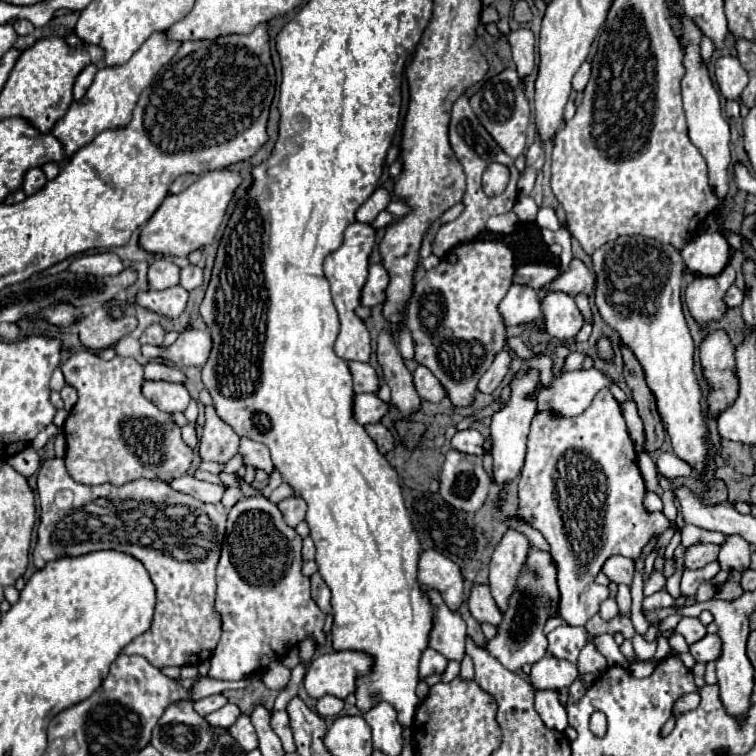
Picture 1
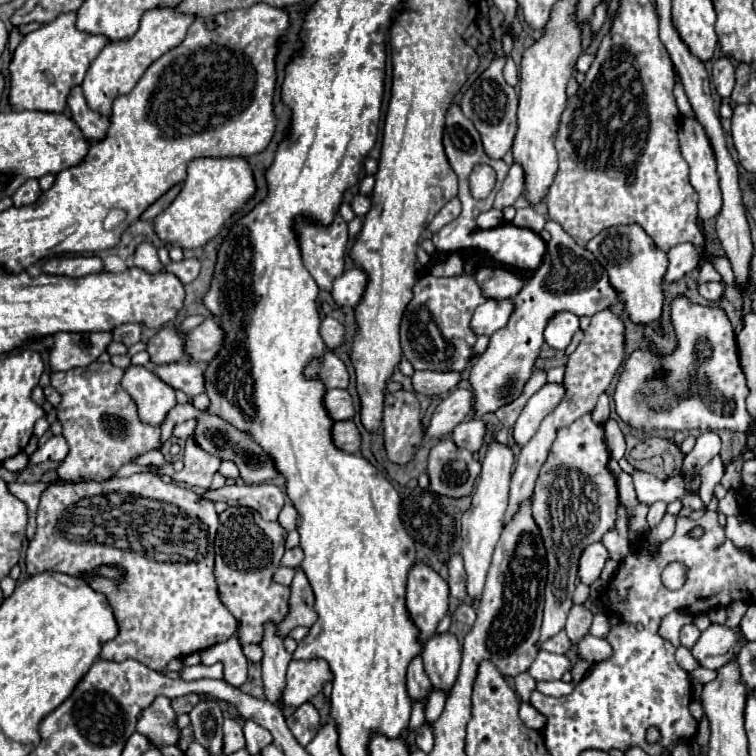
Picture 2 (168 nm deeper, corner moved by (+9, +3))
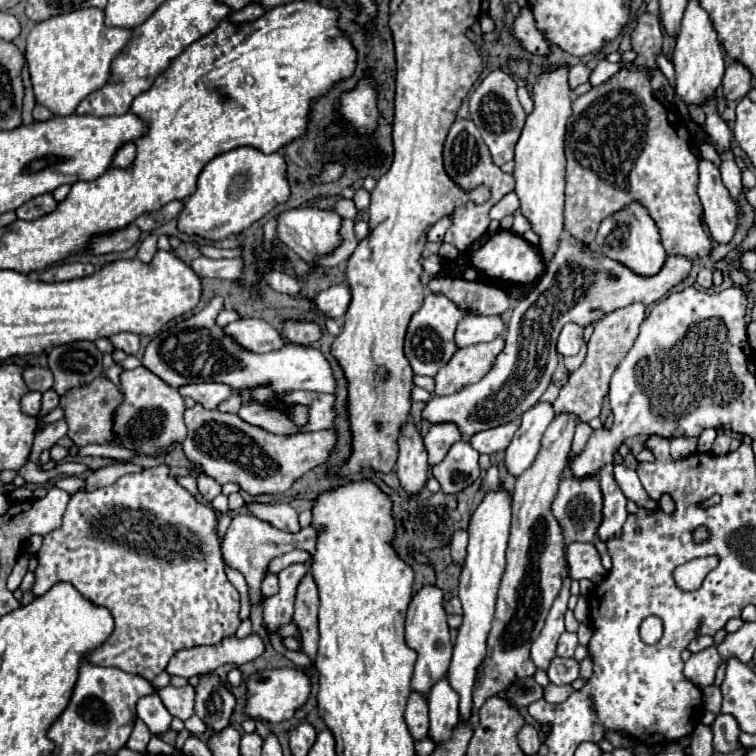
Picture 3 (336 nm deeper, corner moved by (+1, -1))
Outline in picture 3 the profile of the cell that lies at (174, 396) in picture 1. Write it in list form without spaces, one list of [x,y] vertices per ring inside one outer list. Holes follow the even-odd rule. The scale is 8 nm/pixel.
[[[136,367],[132,371],[120,373],[120,391],[124,401],[116,407],[112,415],[114,445],[136,451],[138,457],[160,457],[170,445],[180,445],[186,437],[184,425],[184,399],[178,389],[166,385],[146,367]]]

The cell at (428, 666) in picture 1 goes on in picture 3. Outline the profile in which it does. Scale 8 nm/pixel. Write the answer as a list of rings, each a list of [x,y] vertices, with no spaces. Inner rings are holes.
[[[412,693],[406,705],[406,725],[414,741],[420,741],[428,735],[428,703],[420,693]]]

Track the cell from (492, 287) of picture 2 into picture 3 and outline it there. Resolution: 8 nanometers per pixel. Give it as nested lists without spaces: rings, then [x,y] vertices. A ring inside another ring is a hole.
[[[434,277],[428,281],[434,295],[446,295],[458,309],[474,315],[502,315],[510,309],[510,297],[504,289],[464,279]]]

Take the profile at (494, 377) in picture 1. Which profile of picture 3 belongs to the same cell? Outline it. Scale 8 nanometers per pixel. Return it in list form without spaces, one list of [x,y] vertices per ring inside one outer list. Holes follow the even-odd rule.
[[[434,425],[430,427],[428,435],[424,437],[424,447],[428,451],[428,465],[434,467],[438,465],[448,449],[460,441],[460,433],[456,433],[456,425]]]

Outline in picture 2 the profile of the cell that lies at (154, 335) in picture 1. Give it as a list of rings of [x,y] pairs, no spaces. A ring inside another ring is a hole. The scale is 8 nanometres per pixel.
[[[124,323],[114,329],[114,341],[120,341],[124,345],[134,345],[140,341],[142,335],[142,325],[140,323]]]

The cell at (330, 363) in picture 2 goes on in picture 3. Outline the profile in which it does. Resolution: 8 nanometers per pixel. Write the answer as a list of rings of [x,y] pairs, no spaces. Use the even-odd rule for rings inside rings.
[[[214,297],[200,313],[170,323],[148,343],[142,357],[142,365],[176,389],[190,383],[216,381],[226,383],[236,391],[270,385],[274,391],[302,389],[314,393],[334,393],[336,385],[332,377],[332,367],[318,349],[286,345],[284,349],[266,355],[252,353],[240,347],[230,335],[226,335],[224,327],[216,325],[216,317],[222,309],[224,299]]]

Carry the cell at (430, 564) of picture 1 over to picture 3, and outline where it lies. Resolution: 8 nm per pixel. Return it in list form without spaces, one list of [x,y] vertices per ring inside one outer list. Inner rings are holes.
[[[434,585],[422,587],[420,593],[412,599],[408,613],[406,613],[406,645],[418,653],[414,677],[412,677],[412,691],[418,691],[426,699],[428,699],[434,683],[440,681],[442,677],[446,677],[448,665],[452,659],[452,641],[450,641],[450,633],[448,633],[442,597],[444,597],[444,593],[438,587],[434,587]]]

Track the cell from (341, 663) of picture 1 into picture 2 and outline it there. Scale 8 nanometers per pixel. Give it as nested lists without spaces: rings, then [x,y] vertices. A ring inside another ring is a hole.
[[[324,659],[290,661],[286,673],[286,691],[282,697],[284,705],[302,705],[322,693],[324,685],[334,679],[328,663]]]

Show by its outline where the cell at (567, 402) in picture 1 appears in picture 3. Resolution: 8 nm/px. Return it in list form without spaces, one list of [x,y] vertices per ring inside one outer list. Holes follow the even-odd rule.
[[[538,403],[522,415],[520,433],[516,433],[504,455],[504,467],[508,469],[508,473],[518,477],[524,469],[528,469],[528,465],[532,465],[540,449],[540,437],[550,425],[552,417],[554,409],[550,403]]]

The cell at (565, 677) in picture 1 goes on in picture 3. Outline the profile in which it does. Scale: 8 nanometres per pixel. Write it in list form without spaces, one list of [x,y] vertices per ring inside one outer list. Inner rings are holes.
[[[554,657],[548,667],[548,677],[554,685],[566,685],[574,683],[578,679],[578,661],[576,659],[562,659]]]

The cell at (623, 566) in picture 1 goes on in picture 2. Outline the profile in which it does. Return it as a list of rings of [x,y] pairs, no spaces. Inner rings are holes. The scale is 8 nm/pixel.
[[[596,543],[596,545],[590,545],[588,549],[584,549],[584,553],[580,557],[580,569],[578,569],[580,581],[586,585],[594,583],[600,577],[608,557],[610,557],[608,549],[602,543]]]

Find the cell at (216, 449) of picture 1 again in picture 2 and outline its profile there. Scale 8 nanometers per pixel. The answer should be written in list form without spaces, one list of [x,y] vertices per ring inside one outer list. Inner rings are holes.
[[[188,437],[184,447],[184,469],[182,473],[176,473],[174,479],[198,489],[208,489],[212,483],[212,475],[218,471],[218,467],[220,467],[220,459],[216,455],[206,453],[194,441],[194,437]]]

